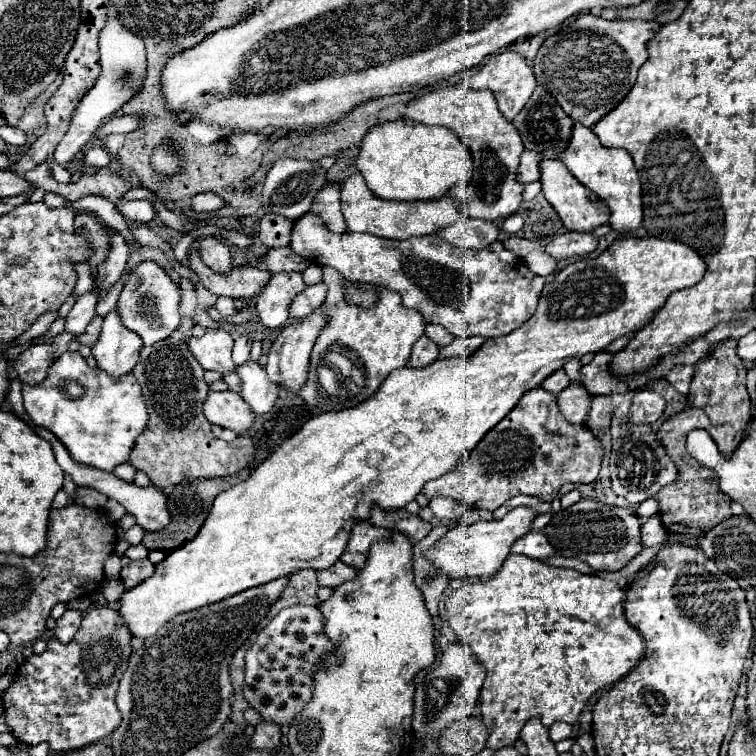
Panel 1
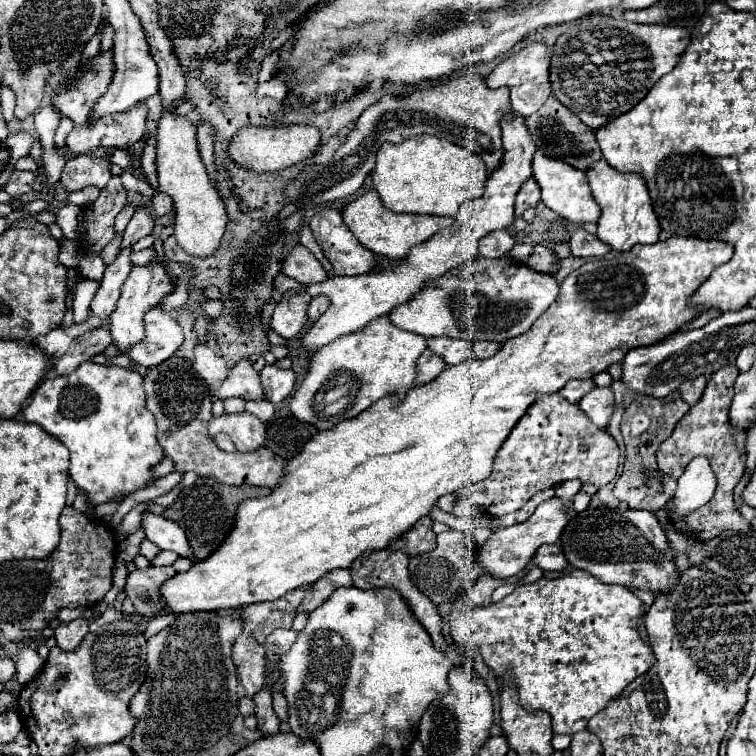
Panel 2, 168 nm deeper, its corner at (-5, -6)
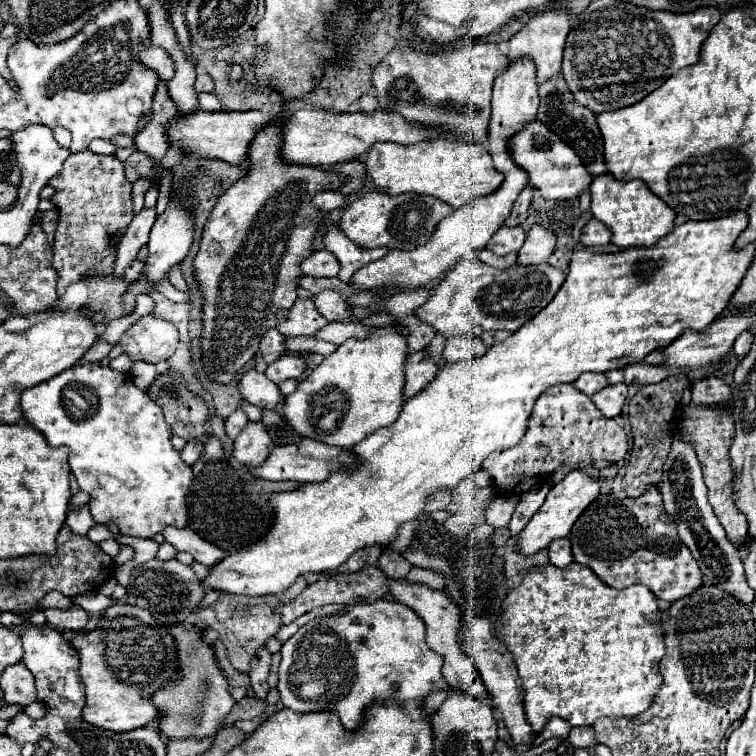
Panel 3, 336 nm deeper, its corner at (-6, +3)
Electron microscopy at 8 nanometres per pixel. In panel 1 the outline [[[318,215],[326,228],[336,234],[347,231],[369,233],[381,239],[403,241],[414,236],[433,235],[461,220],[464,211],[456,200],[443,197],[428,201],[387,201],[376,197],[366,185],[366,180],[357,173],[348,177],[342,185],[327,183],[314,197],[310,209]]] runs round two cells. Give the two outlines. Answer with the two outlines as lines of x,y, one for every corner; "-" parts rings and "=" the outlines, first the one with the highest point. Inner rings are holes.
357,173
348,177
341,186
341,210
352,233
369,233
381,239
403,241
414,236
433,235
461,220
464,211
456,200
443,197
428,201
387,201
376,197
366,185
366,180
=
327,183
314,197
310,209
311,213
318,215
326,228
336,234
347,232
347,225
341,210
341,186

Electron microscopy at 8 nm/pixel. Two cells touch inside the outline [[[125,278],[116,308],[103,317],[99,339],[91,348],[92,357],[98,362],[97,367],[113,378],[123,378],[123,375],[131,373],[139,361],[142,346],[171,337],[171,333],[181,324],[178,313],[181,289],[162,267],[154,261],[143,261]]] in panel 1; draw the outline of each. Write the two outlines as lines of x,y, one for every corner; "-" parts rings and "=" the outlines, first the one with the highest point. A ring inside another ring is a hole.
143,261
132,273
126,274
125,278
125,285
115,306
120,312
124,326
140,335
143,346
153,345
171,337
171,333
180,328
181,324
181,316
178,313
181,299
179,286
175,285
166,271
154,261
=
114,308
103,317
101,333
91,353
100,370
113,378
123,378
138,363
142,346
140,335
124,326
120,312

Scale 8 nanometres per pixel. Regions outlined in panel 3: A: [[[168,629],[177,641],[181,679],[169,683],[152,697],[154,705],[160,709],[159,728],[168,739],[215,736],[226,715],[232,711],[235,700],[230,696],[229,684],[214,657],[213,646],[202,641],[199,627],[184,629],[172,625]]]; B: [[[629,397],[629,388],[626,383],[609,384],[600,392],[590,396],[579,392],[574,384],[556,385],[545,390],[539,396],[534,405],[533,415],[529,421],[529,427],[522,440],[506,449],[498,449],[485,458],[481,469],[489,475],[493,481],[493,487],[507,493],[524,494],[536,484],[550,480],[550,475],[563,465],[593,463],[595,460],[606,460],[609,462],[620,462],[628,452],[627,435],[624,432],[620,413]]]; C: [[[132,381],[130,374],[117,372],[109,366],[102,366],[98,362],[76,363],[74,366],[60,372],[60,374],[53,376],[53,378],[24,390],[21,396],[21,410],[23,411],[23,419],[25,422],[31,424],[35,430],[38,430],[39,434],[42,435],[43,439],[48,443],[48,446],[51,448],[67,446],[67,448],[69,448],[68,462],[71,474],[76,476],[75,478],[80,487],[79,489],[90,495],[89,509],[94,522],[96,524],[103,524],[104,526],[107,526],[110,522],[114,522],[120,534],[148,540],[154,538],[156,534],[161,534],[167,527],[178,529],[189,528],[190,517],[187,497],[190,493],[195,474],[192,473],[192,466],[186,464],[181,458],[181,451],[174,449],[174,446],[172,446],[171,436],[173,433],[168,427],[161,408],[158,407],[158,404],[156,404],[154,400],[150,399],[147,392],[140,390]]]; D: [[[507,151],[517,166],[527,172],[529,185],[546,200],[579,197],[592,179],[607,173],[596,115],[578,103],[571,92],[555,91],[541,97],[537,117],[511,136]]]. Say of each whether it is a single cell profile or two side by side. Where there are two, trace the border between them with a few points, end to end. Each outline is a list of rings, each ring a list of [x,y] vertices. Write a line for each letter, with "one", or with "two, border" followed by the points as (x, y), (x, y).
A: one
B: two, border (591, 397), (594, 405), (604, 415), (619, 418)
C: one
D: two, border (537, 118), (543, 121), (573, 149), (587, 172), (593, 178)

